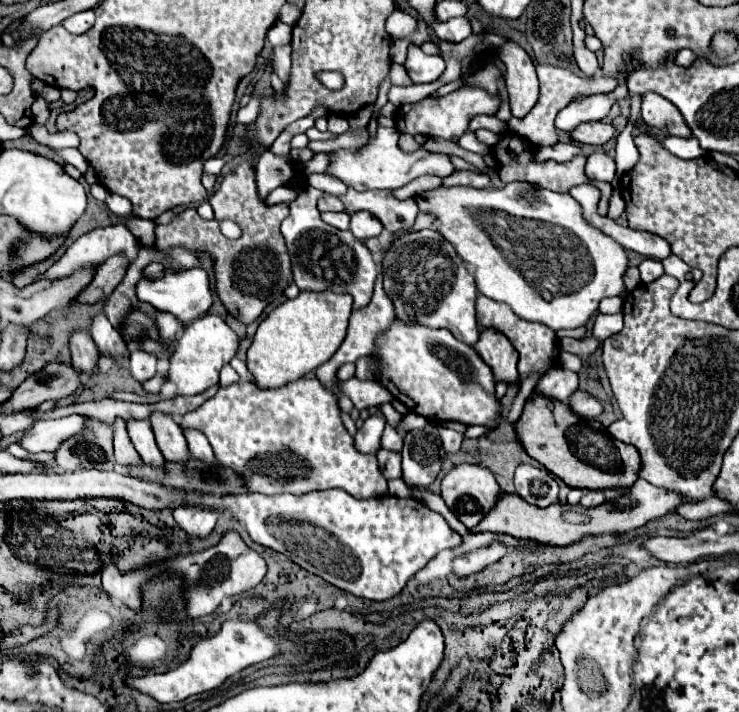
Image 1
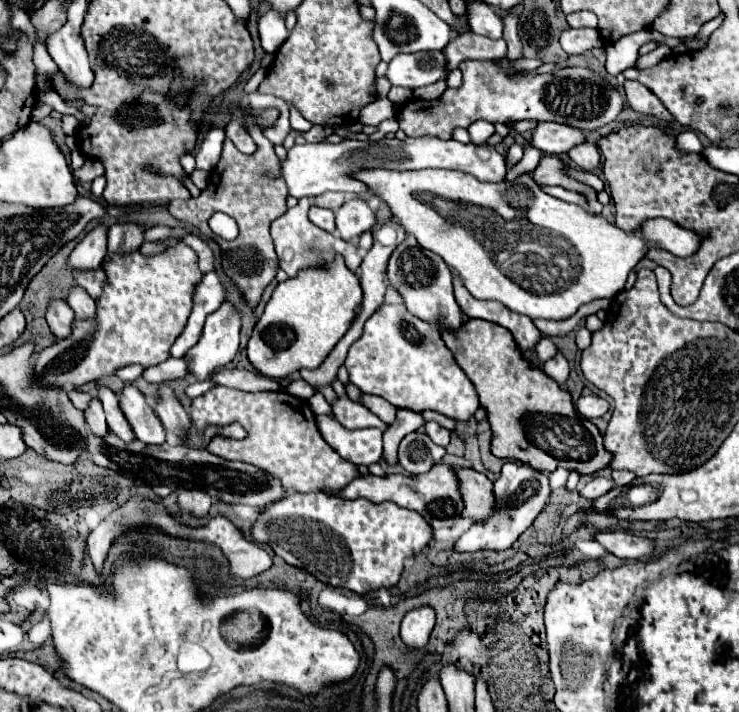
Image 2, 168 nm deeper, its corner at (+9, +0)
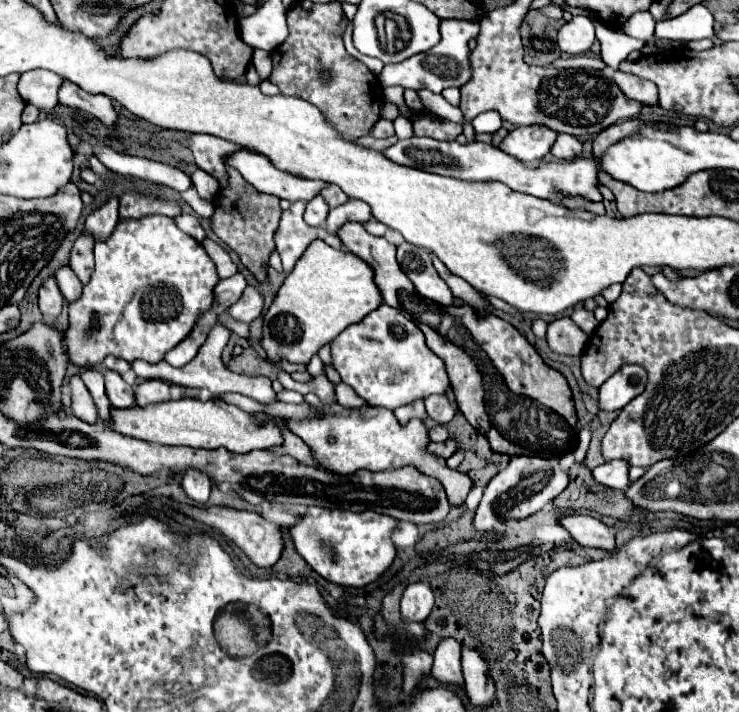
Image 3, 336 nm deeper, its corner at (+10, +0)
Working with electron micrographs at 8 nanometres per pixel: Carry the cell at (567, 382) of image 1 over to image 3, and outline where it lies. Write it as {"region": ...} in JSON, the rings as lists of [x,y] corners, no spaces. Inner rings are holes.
{"region":[[[557,318],[549,322],[547,342],[557,354],[577,354],[587,346],[589,334],[585,334],[571,318]]]}

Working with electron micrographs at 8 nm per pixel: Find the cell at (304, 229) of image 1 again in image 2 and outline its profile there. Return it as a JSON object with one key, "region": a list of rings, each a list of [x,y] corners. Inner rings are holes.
{"region":[[[300,198],[294,208],[288,208],[286,214],[282,214],[282,218],[276,218],[272,222],[270,234],[272,234],[274,246],[276,246],[280,268],[290,278],[294,278],[304,268],[328,268],[328,264],[332,264],[336,260],[336,256],[340,254],[344,258],[346,266],[352,272],[358,272],[362,256],[358,254],[356,244],[354,242],[346,242],[346,240],[342,240],[342,238],[338,238],[338,236],[334,236],[330,232],[324,232],[316,224],[310,224],[308,210],[310,210],[310,198]]]}

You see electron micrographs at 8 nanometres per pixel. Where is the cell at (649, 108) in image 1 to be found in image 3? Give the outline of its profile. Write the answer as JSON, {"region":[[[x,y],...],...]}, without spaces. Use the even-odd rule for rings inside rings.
{"region":[[[617,70],[613,74],[613,80],[621,88],[621,92],[625,96],[629,96],[631,100],[637,100],[637,102],[647,104],[647,106],[657,104],[657,86],[653,82],[643,80],[639,76],[633,76],[633,74],[625,74],[621,70]]]}

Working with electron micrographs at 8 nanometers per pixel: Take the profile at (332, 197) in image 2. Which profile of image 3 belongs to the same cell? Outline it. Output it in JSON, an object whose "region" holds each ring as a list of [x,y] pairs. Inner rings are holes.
{"region":[[[327,184],[323,190],[321,190],[321,196],[327,200],[327,204],[333,208],[333,206],[339,206],[339,204],[345,204],[349,200],[349,196],[345,196],[345,192],[341,192],[337,186],[333,184]]]}

